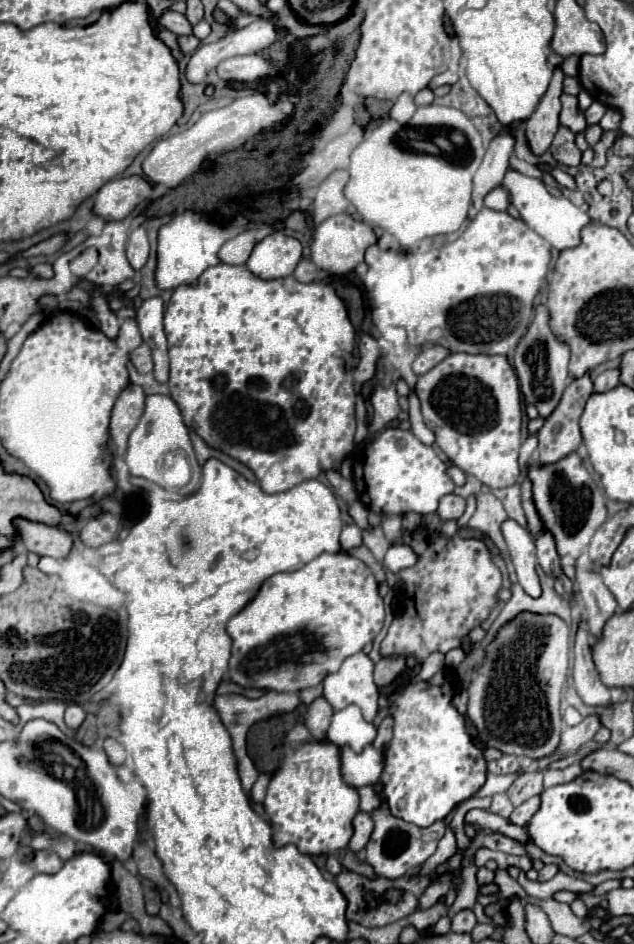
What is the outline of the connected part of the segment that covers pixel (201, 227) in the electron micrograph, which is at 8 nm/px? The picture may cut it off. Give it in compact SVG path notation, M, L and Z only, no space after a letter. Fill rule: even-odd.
M184 211L164 225L158 233L158 265L156 265L156 283L160 289L176 289L178 285L194 285L198 277L212 265L218 265L218 249L224 241L242 233L248 225L248 219L238 215L228 225L216 223L206 215Z

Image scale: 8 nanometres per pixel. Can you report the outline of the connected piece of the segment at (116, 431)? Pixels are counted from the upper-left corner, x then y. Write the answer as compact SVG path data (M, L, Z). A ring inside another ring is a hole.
M130 383L122 395L118 395L114 407L112 407L112 417L110 417L110 433L118 449L118 457L124 457L128 437L132 429L136 427L142 411L144 411L144 391L140 385Z

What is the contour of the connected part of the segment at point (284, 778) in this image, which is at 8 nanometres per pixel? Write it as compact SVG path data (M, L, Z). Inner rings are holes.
M302 743L292 746L274 773L264 809L274 823L274 843L294 843L306 855L320 855L348 845L352 837L352 821L358 815L358 791L340 777L340 753L334 743Z

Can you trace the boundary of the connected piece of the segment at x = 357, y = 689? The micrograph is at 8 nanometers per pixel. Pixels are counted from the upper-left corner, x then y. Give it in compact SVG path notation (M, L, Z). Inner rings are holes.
M364 653L348 657L342 667L324 679L324 699L340 711L342 705L358 705L368 723L378 713L378 687L372 679L374 663Z

